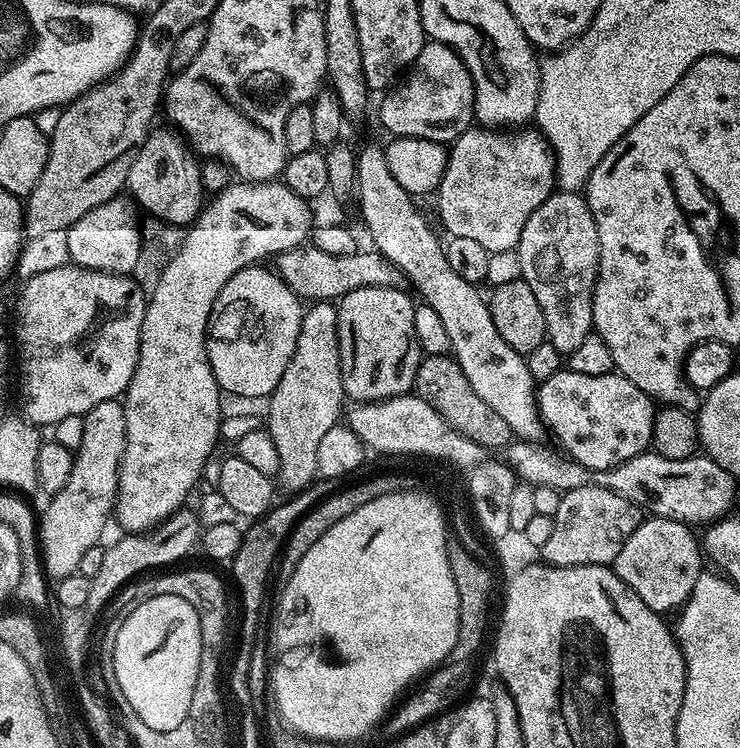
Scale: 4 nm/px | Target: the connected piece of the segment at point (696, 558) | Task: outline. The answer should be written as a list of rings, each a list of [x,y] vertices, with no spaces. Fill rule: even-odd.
[[[661,516],[641,519],[640,525],[626,538],[622,550],[618,550],[618,558],[614,562],[614,570],[650,610],[661,614],[679,609],[688,601],[694,590],[694,582],[698,582],[702,571],[702,544],[692,537],[693,529],[681,520],[671,520]]]

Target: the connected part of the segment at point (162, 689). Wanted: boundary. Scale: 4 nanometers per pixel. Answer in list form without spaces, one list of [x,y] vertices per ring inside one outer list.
[[[162,594],[137,605],[136,609],[128,617],[119,621],[118,626],[120,626],[120,629],[117,630],[116,637],[110,640],[110,647],[112,650],[114,678],[118,682],[119,695],[124,695],[125,702],[132,707],[133,714],[141,720],[141,725],[144,728],[165,732],[166,730],[174,730],[174,726],[182,726],[182,722],[188,719],[188,711],[194,695],[194,686],[198,678],[198,662],[202,658],[202,630],[198,626],[198,614],[194,610],[194,606],[190,606],[190,602],[186,602],[186,598],[174,598],[174,594]]]

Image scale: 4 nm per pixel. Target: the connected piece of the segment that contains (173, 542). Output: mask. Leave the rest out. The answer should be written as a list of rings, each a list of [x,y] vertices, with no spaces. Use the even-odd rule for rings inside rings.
[[[181,510],[167,516],[166,519],[155,528],[149,528],[147,532],[121,535],[121,540],[116,540],[112,545],[107,545],[102,554],[102,566],[98,566],[98,574],[90,578],[90,598],[86,605],[87,611],[100,612],[104,603],[111,601],[129,582],[135,581],[141,574],[150,570],[164,570],[169,566],[176,566],[180,559],[193,547],[197,547],[202,535],[202,523],[189,510]]]

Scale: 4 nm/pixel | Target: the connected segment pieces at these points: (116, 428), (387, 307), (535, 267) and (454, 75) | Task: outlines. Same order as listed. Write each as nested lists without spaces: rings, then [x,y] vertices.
[[[119,399],[98,402],[94,410],[90,410],[82,422],[82,442],[74,450],[74,463],[70,470],[70,479],[66,486],[58,490],[48,501],[44,513],[38,516],[38,547],[44,565],[44,571],[49,577],[77,575],[82,554],[86,550],[97,547],[101,543],[100,535],[104,532],[104,523],[110,520],[116,503],[116,487],[120,477],[120,459],[126,450],[126,414],[124,405]]]
[[[366,286],[362,290],[350,290],[338,302],[338,354],[342,366],[342,386],[349,401],[373,404],[376,400],[389,400],[413,391],[416,371],[422,359],[420,343],[414,334],[413,297],[401,288]]]
[[[553,191],[552,195],[546,198],[546,202],[542,202],[542,206],[538,206],[538,210],[534,210],[534,214],[530,214],[526,218],[526,226],[522,226],[520,241],[517,242],[515,250],[518,254],[518,262],[520,263],[520,279],[524,280],[527,286],[530,286],[530,290],[534,292],[534,296],[538,300],[538,305],[542,308],[547,343],[552,344],[554,350],[558,350],[561,357],[566,358],[594,331],[592,327],[592,299],[594,298],[598,266],[600,265],[600,251],[598,250],[598,230],[596,229],[594,218],[590,214],[588,201],[584,199],[580,192]]]
[[[425,42],[403,79],[381,96],[380,124],[392,138],[422,138],[448,146],[474,124],[475,90],[471,76],[458,54],[442,43]]]

